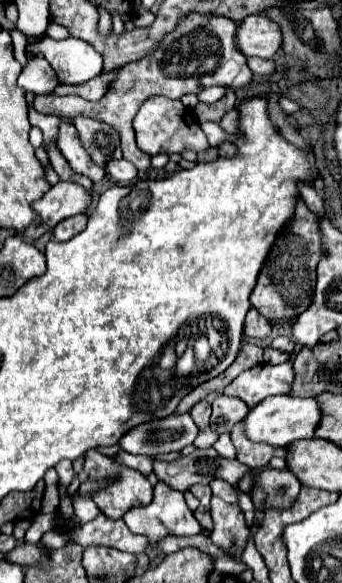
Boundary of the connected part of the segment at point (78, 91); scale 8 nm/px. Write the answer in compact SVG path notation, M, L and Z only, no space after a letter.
M116 68L116 70L112 70L112 72L104 72L104 74L100 74L98 78L92 78L92 80L88 80L88 82L80 84L80 86L64 86L64 84L58 84L58 86L56 86L56 90L54 90L54 94L58 94L60 96L82 96L84 100L98 102L98 100L102 98L102 94L106 92L106 84L108 84L108 82L112 82L112 76L116 76L116 72L118 72L118 70L120 70L120 68Z

